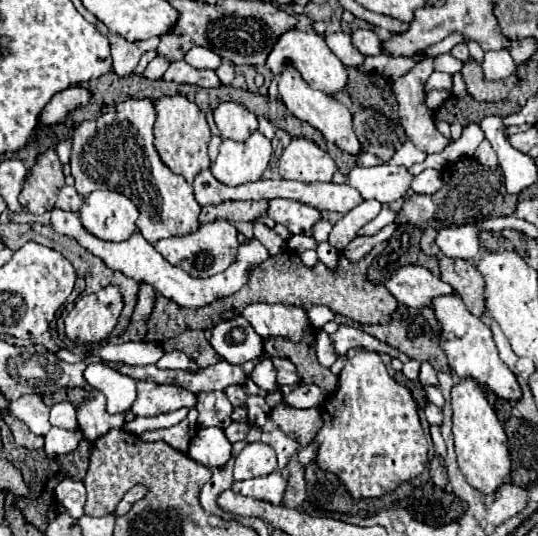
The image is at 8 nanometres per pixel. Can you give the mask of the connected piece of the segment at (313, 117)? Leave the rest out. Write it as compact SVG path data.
M286 66L282 76L280 76L280 98L286 104L286 108L298 120L304 120L310 126L314 126L316 130L320 130L322 136L328 142L336 144L340 150L344 150L344 152L348 152L352 156L358 156L362 152L362 146L360 146L360 142L358 142L358 138L354 136L354 130L352 130L352 114L350 114L350 110L344 104L340 104L334 96L330 96L330 94L326 94L322 90L312 90L292 66Z

